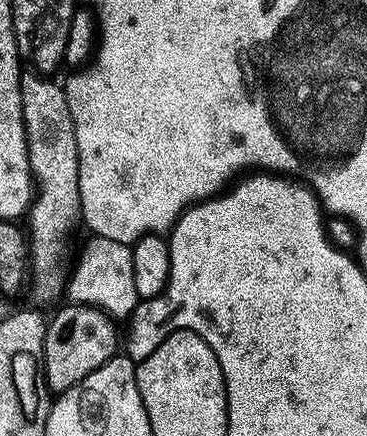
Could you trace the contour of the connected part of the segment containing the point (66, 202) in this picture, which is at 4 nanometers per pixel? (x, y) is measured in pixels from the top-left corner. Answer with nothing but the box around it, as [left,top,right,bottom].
[21,71,84,306]

